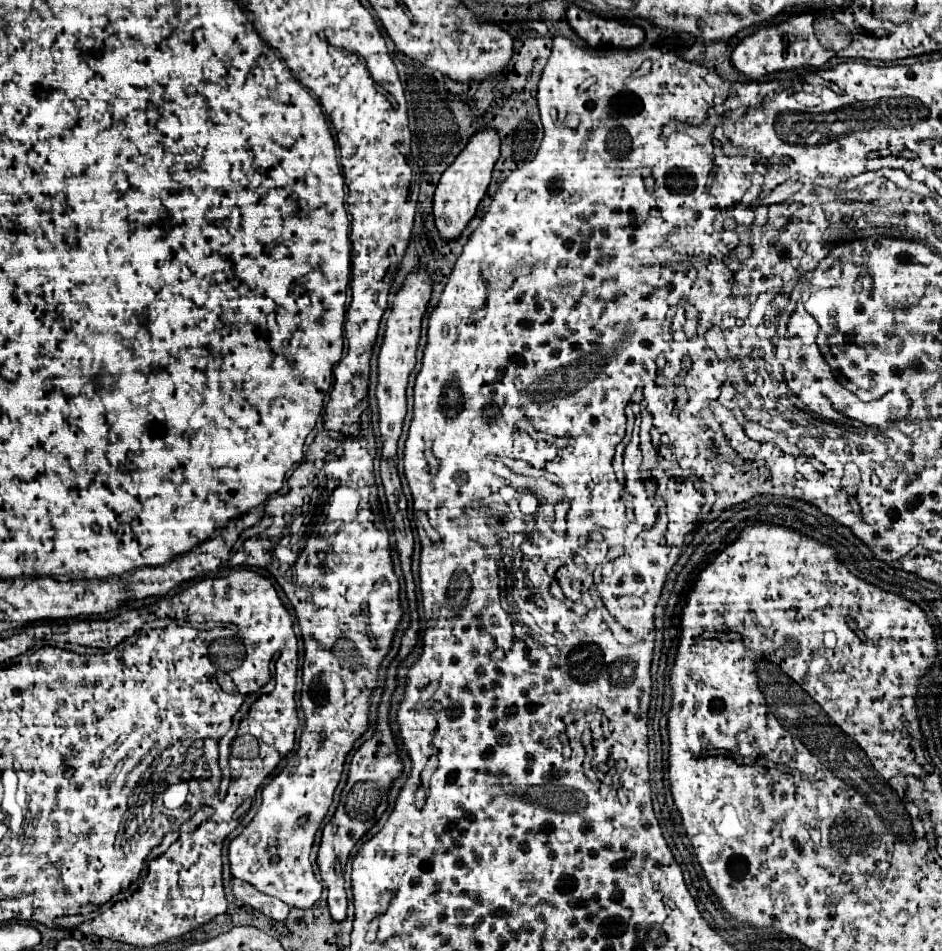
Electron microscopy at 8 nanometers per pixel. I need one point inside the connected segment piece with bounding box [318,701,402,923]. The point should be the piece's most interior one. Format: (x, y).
(376, 763)

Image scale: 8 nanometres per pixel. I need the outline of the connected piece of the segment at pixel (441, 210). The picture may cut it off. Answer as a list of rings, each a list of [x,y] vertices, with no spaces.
[[[480,129],[464,151],[456,157],[456,161],[442,173],[442,179],[434,193],[434,223],[442,239],[454,241],[466,229],[470,219],[476,215],[476,207],[486,195],[490,185],[492,167],[500,157],[500,139],[494,129]]]

